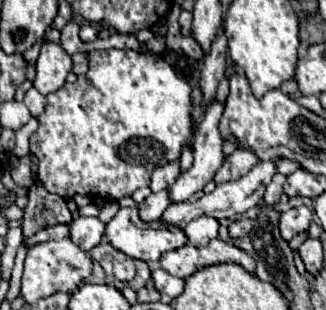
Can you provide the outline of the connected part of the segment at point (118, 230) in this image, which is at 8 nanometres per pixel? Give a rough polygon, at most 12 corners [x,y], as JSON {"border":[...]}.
{"border":[[119,209],[105,237],[133,259],[159,261],[187,243],[179,227],[137,227]]}

